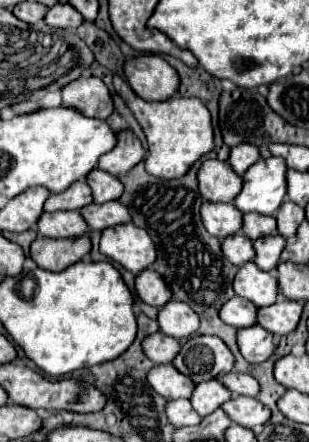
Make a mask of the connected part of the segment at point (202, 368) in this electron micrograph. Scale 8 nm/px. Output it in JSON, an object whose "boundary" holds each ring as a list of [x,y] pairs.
{"boundary":[[[198,335],[182,345],[174,359],[174,367],[194,383],[202,383],[230,373],[234,367],[234,355],[222,339]]]}

